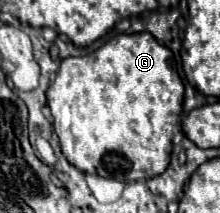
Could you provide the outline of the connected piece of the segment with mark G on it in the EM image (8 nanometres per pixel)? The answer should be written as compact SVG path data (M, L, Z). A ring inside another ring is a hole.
M150 32L118 34L96 52L64 58L46 92L46 98L66 160L82 172L120 182L154 178L162 174L170 162L172 136L180 124L184 100L184 84L172 62L172 52L158 44Z

